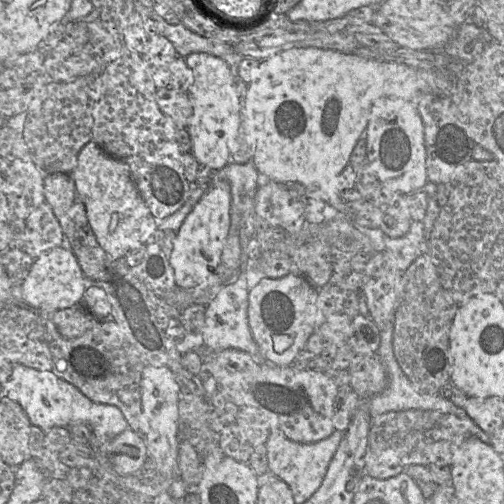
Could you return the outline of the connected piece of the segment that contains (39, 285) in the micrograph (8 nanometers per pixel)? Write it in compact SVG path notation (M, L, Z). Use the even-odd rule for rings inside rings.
M60 246L60 247L53 248L49 251L41 254L38 258L34 259L32 266L31 266L28 274L26 275L26 277L22 281L20 287L21 287L21 299L22 300L11 300L11 301L24 301L24 303L26 303L32 310L35 310L39 313L52 313L55 310L64 309L64 308L72 306L74 304L77 304L82 301L83 293L85 291L83 272L79 266L79 263L75 257L74 253L67 246Z

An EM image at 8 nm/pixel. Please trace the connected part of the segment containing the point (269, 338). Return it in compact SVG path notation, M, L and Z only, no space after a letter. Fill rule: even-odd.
M293 270L282 278L260 279L248 291L248 325L263 359L275 367L290 367L320 323L317 289Z

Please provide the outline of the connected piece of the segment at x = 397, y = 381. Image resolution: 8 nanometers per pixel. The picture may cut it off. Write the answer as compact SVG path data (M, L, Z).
M391 324L387 328L383 328L380 330L380 344L377 350L377 356L385 367L387 374L387 384L382 392L372 396L368 400L368 409L371 418L391 411L404 411L410 409L433 410L440 411L442 413L451 413L463 419L467 423L467 428L472 436L479 438L484 443L490 444L490 435L485 433L474 423L474 421L468 416L464 408L456 406L449 398L443 397L439 394L421 394L413 387L407 376L400 368L394 355L393 324Z

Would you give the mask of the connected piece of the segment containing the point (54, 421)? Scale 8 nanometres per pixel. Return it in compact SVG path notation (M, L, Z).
M14 364L11 376L2 388L3 395L23 408L31 425L38 426L44 432L53 426L68 427L73 423L86 423L101 436L113 438L128 428L122 412L116 406L91 401L74 385L50 371Z

